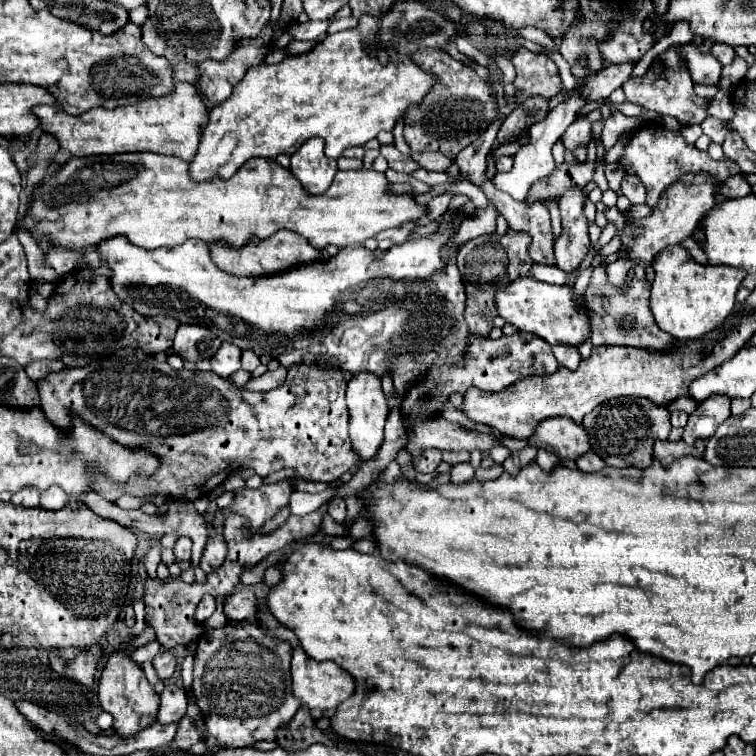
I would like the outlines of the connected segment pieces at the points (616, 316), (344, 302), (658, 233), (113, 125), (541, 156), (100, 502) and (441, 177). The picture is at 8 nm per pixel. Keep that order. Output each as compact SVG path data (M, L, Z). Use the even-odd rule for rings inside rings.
M600 265L594 269L590 285L586 289L586 307L592 317L592 345L628 345L628 347L644 347L650 351L662 351L674 343L670 335L666 335L656 323L648 307L650 287L646 281L632 281L630 289L622 291L606 281L606 267Z
M116 235L114 239L106 239L106 243L98 243L98 247L96 247L98 255L102 255L102 263L112 269L112 279L110 279L112 291L116 291L116 297L122 299L122 303L128 303L130 307L134 307L134 311L138 311L140 315L146 315L146 317L160 317L162 315L162 317L178 319L180 323L206 325L222 341L234 343L240 349L252 349L256 355L276 357L284 367L290 367L290 365L300 363L300 361L304 361L304 363L316 361L320 365L334 365L340 369L348 369L350 373L372 371L372 373L382 377L384 371L390 371L392 379L394 379L394 391L396 393L406 393L414 381L420 381L424 377L424 373L430 365L458 363L458 359L462 359L462 355L466 353L466 339L470 333L468 333L468 327L466 327L466 321L462 315L464 313L464 299L466 299L466 293L462 287L462 277L456 269L454 259L448 263L446 269L440 269L434 273L434 265L432 265L434 255L430 249L432 249L430 237L406 241L402 245L394 245L388 251L368 251L362 245L344 247L338 251L338 255L322 259L322 263L310 263L310 267L294 267L294 271L286 271L286 275L270 275L270 279L246 279L246 277L236 277L236 275L230 275L230 273L218 269L210 259L210 251L208 251L206 243L202 243L198 239L186 241L178 247L158 247L158 249L150 251L150 249L134 247L132 243L126 243L126 239L122 239L122 235Z
M690 175L686 179L680 179L676 183L672 183L664 195L662 201L652 209L652 215L640 219L640 221L632 221L624 227L622 231L622 247L620 249L620 257L628 259L630 263L634 263L636 267L652 267L656 255L666 249L668 245L680 245L684 239L692 237L700 217L710 211L716 205L716 195L724 195L726 199L732 197L744 197L752 193L750 183L744 179L744 175L730 175L726 181L718 181L714 179L714 175ZM668 199L668 201L664 201Z
M176 83L174 93L156 99L144 99L136 105L116 109L96 107L78 117L66 115L58 105L38 105L34 107L34 113L42 121L42 129L52 133L60 147L70 151L74 157L150 151L178 155L186 161L194 159L202 137L202 127L208 119L208 107L192 83Z
M572 95L568 101L554 107L546 115L546 119L542 119L542 123L534 123L534 127L530 127L530 131L528 131L528 143L522 145L518 149L518 153L514 155L514 167L510 171L506 171L506 173L496 173L494 187L498 187L500 191L512 195L516 201L526 201L532 183L536 183L540 177L550 175L556 169L554 159L552 159L552 147L562 137L562 133L568 129L568 125L576 119L576 111L580 107L584 107L584 99Z
M90 493L90 495L86 495L82 501L84 501L84 505L90 507L94 513L98 513L98 515L102 515L102 517L108 517L108 519L114 519L114 521L118 521L120 525L128 527L128 529L134 531L134 533L136 533L136 531L144 531L144 533L148 533L150 537L162 537L162 535L166 535L166 533L176 533L178 537L190 537L190 539L192 539L191 562L195 571L196 581L204 582L206 580L206 573L200 568L200 557L202 557L202 551L204 551L206 541L208 541L208 537L210 537L210 527L206 525L204 517L194 509L194 503L192 503L192 501L172 501L172 503L168 505L168 511L162 513L162 515L148 515L148 513L142 513L140 509L136 509L136 511L124 511L124 509L120 509L118 505L108 503L108 501L106 501L104 497L100 497L98 493Z
M418 169L416 173L412 173L416 179L420 179L420 181L424 181L424 183L428 183L428 185L432 185L432 187L436 187L436 185L444 185L444 183L450 183L450 181L464 181L466 177L464 175L456 175L456 177L452 177L450 173L446 173L446 171L442 171L442 173L434 173L434 171L426 171L426 169Z

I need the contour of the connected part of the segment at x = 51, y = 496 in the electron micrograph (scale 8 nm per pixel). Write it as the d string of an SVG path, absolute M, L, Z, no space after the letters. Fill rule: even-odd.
M50 487L48 491L44 491L40 495L40 505L48 511L58 511L60 507L64 507L68 503L68 497L64 495L64 491L60 487Z

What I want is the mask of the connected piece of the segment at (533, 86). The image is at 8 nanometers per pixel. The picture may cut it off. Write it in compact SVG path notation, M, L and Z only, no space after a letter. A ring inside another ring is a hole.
M520 49L510 59L516 67L516 99L526 101L531 96L551 98L561 91L556 63L546 55L536 55L528 49Z

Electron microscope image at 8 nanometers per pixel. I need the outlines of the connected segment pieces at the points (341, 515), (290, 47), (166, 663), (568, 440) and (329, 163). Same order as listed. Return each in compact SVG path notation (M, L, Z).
M332 499L330 505L328 505L328 515L336 521L336 523L342 523L346 519L346 505L344 505L344 499Z
M291 40L286 46L285 52L288 56L306 53L310 49L314 48L318 42L316 40L312 41L296 41Z
M162 651L154 657L152 665L154 665L160 679L170 679L176 671L176 657L170 651Z
M554 417L538 423L528 445L546 449L560 459L578 459L590 449L586 429L566 417Z
M308 139L290 155L290 171L308 193L320 195L330 187L338 167L336 159L326 159L322 139Z

